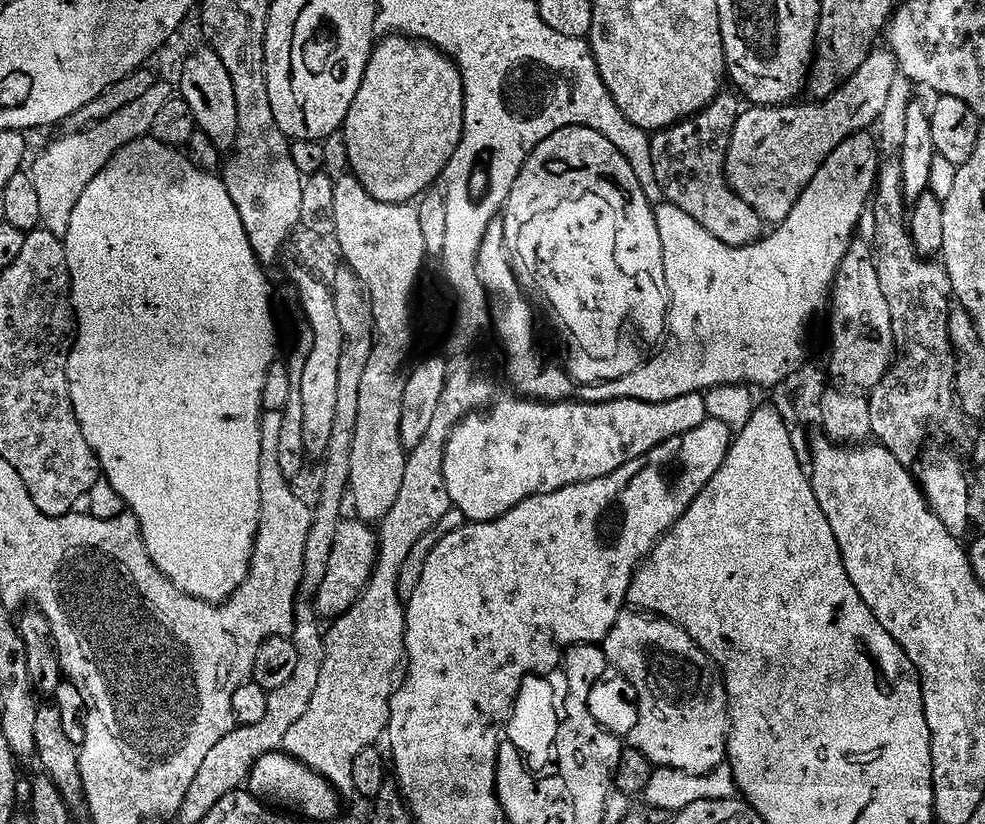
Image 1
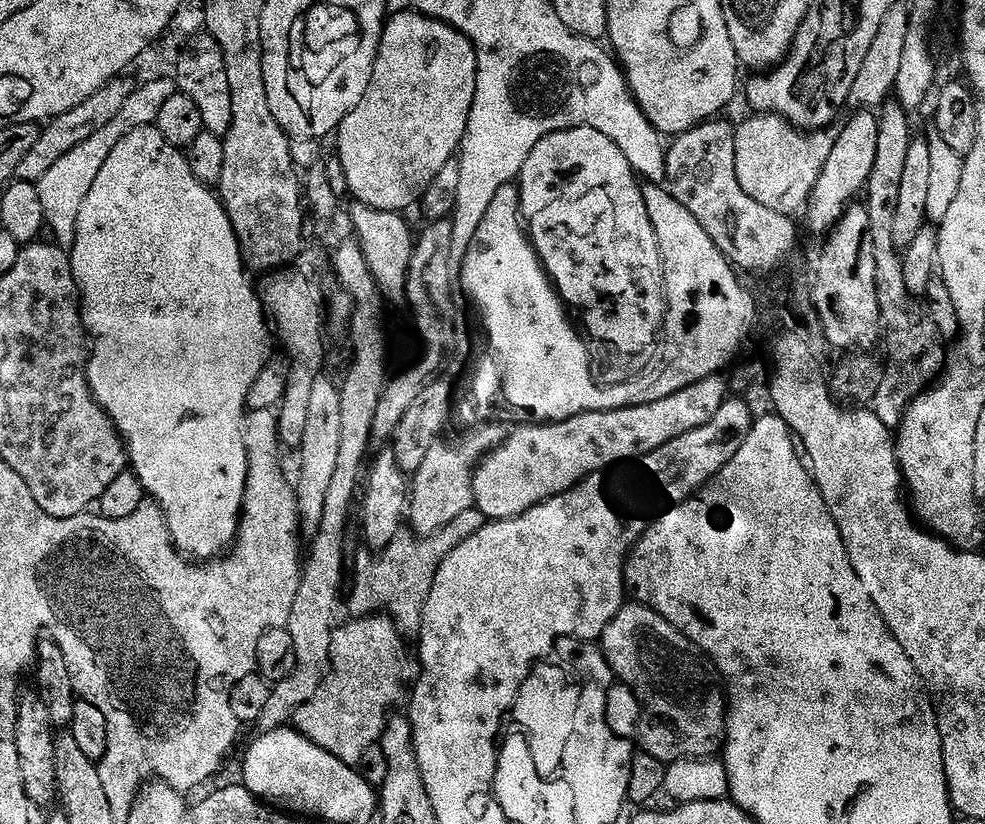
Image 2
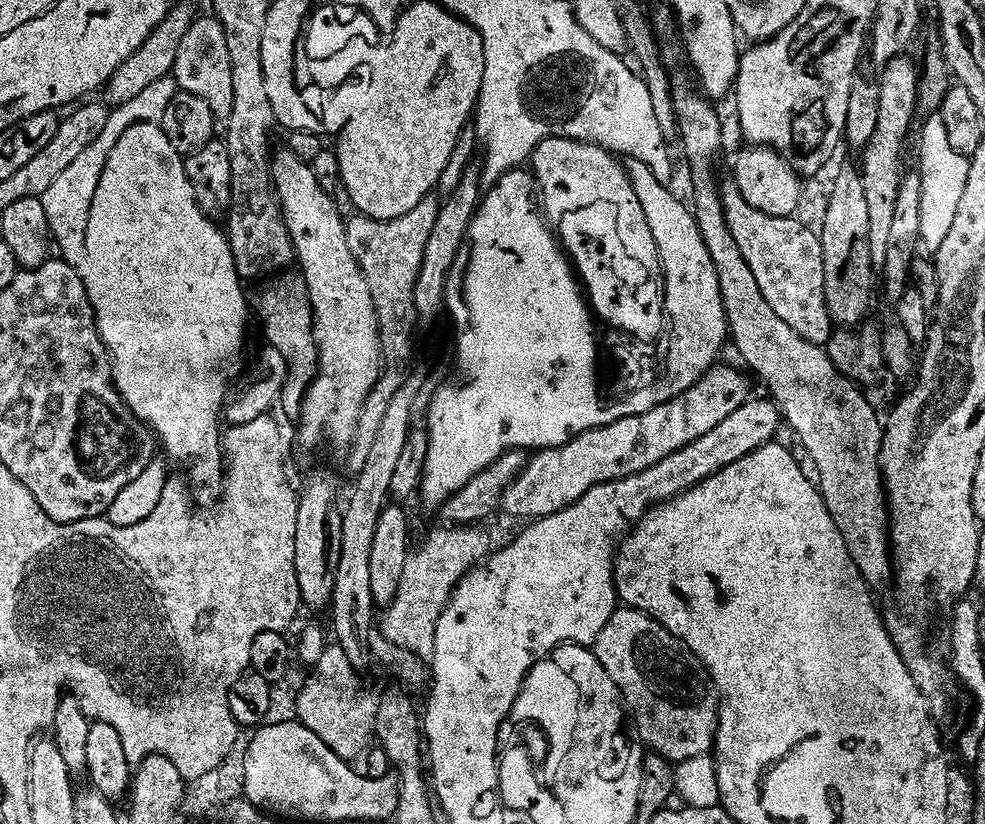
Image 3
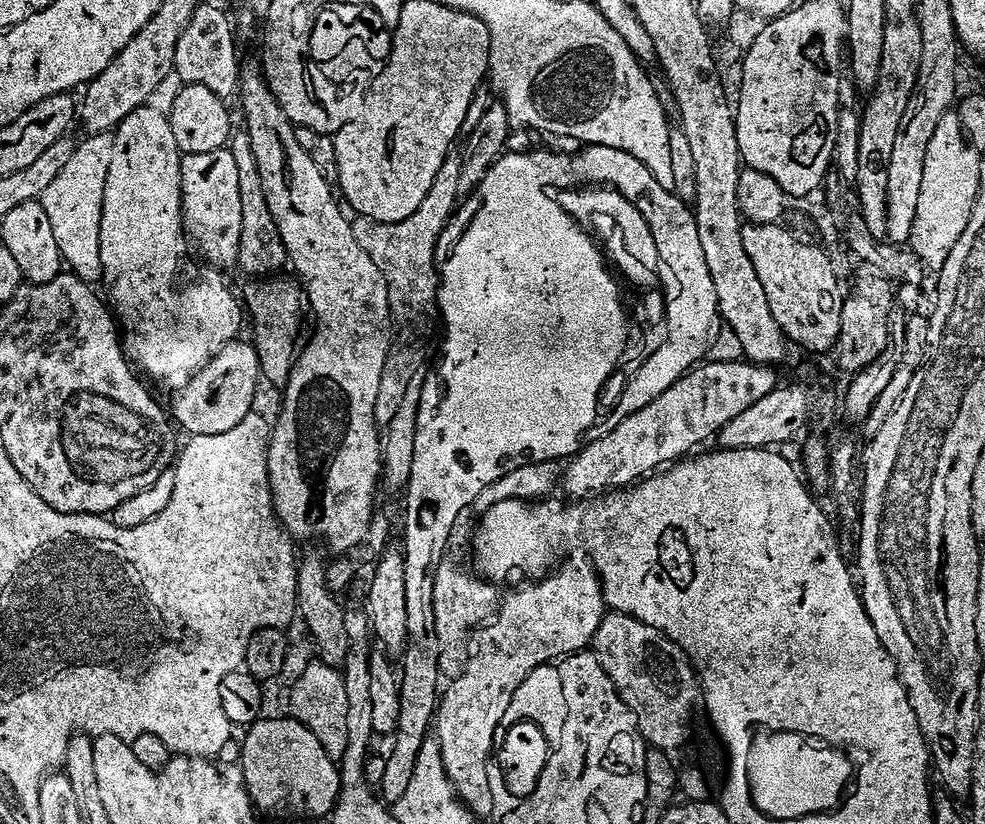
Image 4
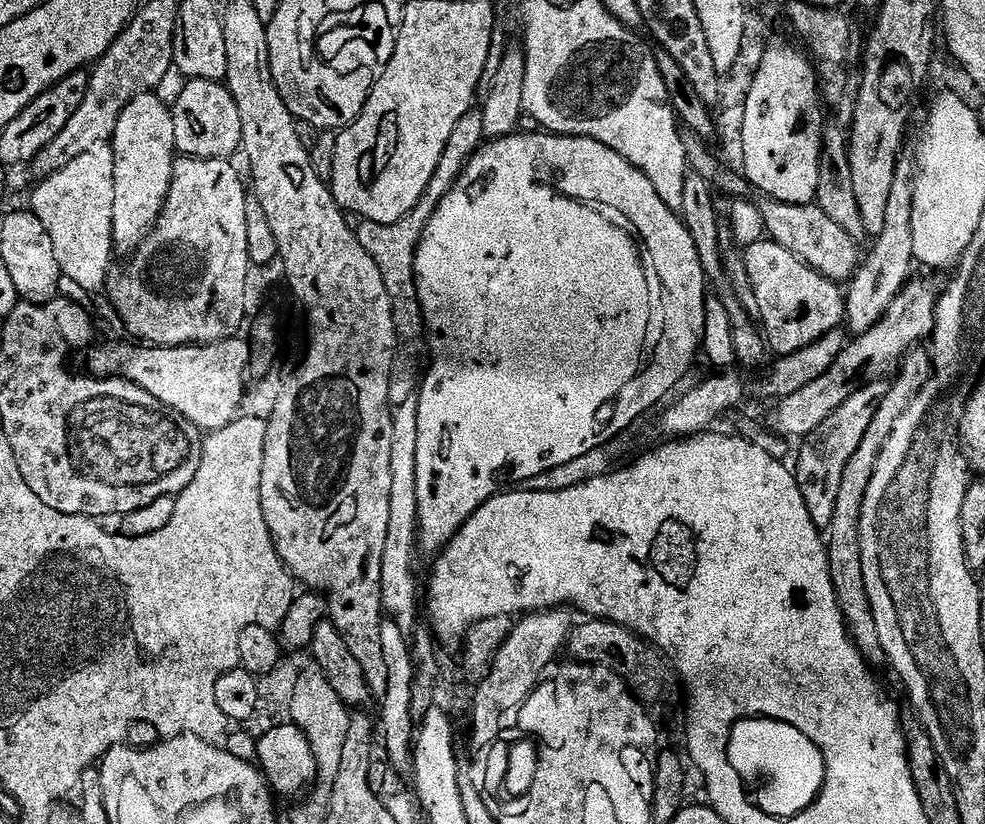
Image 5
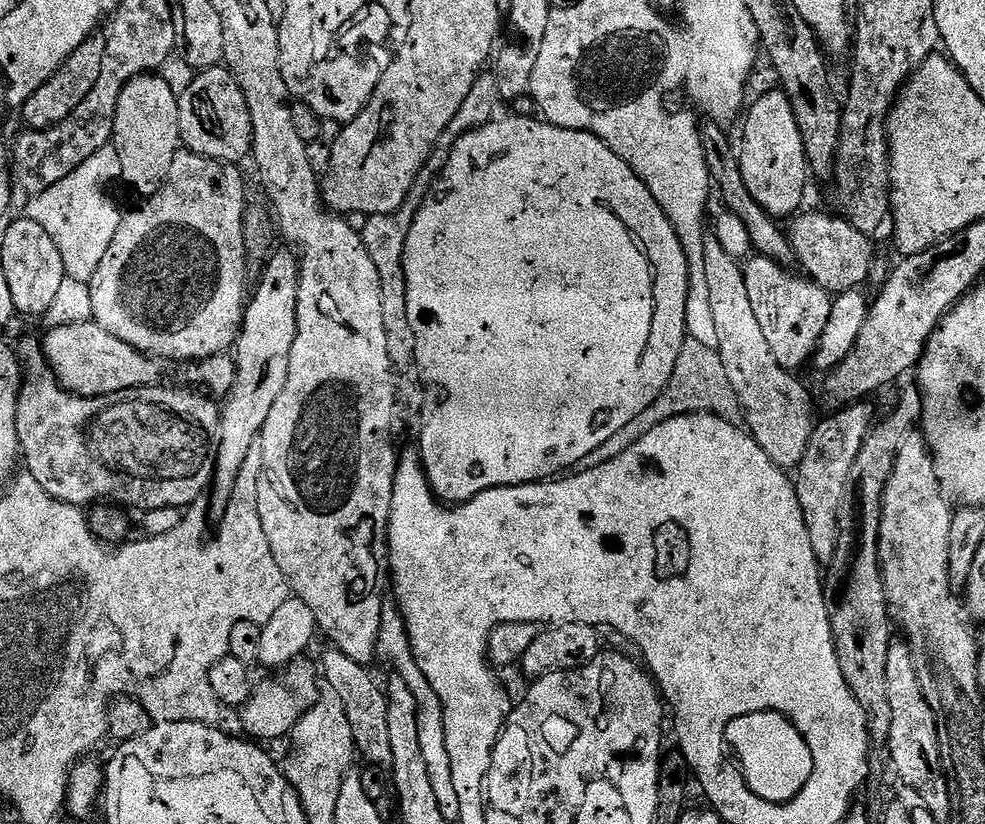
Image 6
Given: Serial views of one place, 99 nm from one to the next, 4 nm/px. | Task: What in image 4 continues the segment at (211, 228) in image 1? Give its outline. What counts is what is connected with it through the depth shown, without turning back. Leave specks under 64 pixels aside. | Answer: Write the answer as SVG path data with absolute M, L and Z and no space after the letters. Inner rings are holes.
M145 106L127 116L115 129L114 135L114 158L110 158L110 174L106 174L100 222L102 284L108 287L107 299L111 311L126 333L126 352L131 363L149 381L157 380L164 388L179 390L190 383L226 345L241 335L242 304L237 297L236 300L232 297L227 282L220 277L223 275L216 270L208 270L205 276L197 278L196 284L188 284L185 288L176 285L176 279L180 276L180 251L186 238L180 206L182 153L178 142L174 142L171 119Z

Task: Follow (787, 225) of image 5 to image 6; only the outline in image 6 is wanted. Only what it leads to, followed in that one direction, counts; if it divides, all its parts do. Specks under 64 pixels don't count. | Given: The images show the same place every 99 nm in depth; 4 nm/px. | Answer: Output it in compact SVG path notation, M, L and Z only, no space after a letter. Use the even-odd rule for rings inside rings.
M826 212L799 213L788 228L789 240L795 251L797 263L816 284L826 289L829 294L855 291L868 278L874 262L874 248L871 237L857 230L851 221L841 215L832 216Z

